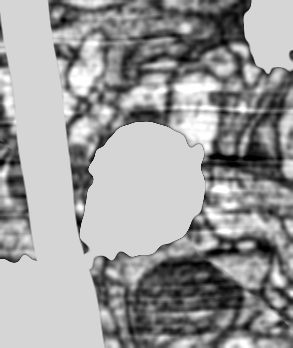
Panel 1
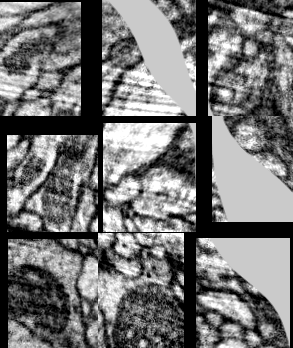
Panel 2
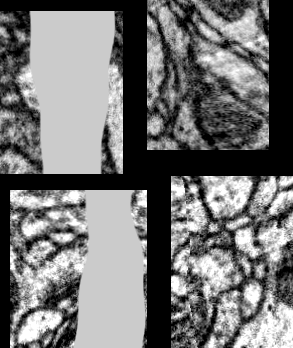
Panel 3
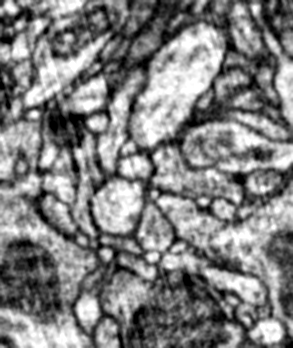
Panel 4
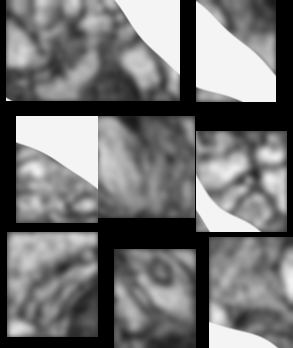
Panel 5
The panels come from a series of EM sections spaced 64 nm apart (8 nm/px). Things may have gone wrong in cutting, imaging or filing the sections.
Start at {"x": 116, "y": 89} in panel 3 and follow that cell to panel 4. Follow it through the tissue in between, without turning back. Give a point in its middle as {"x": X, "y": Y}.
{"x": 185, "y": 66}

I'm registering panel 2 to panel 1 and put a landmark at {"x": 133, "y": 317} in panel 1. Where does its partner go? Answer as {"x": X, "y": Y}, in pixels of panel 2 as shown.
{"x": 113, "y": 338}

